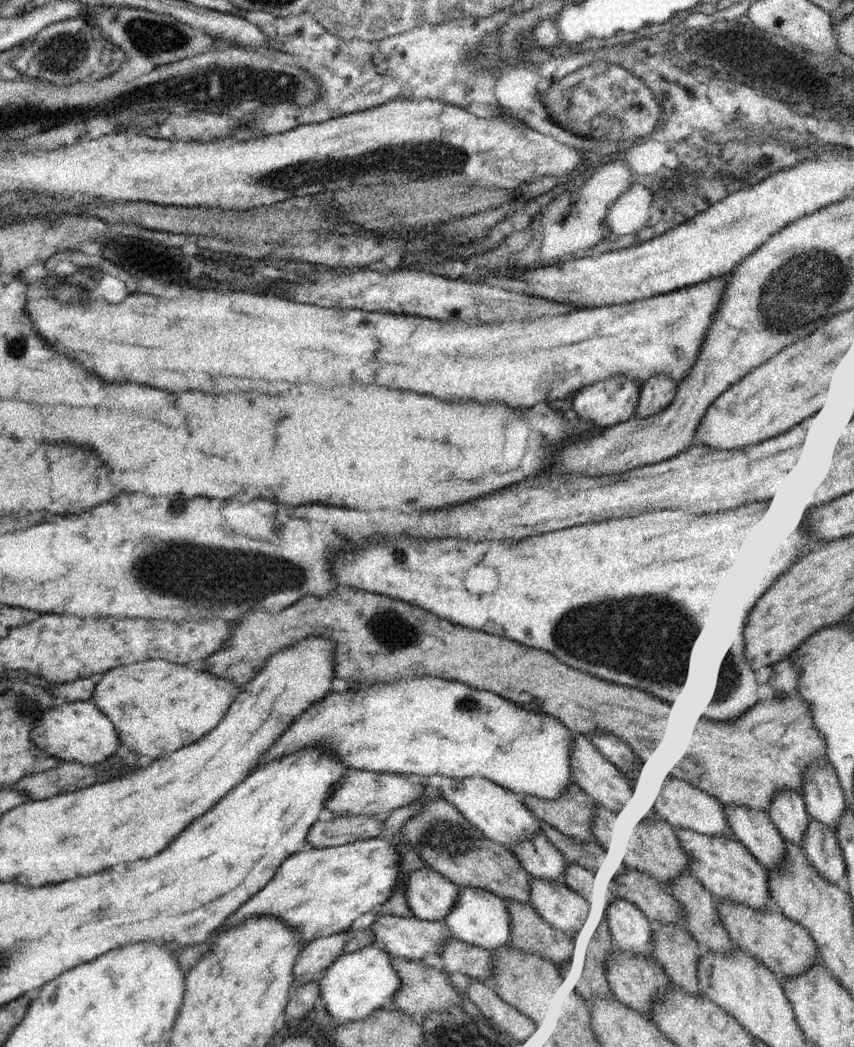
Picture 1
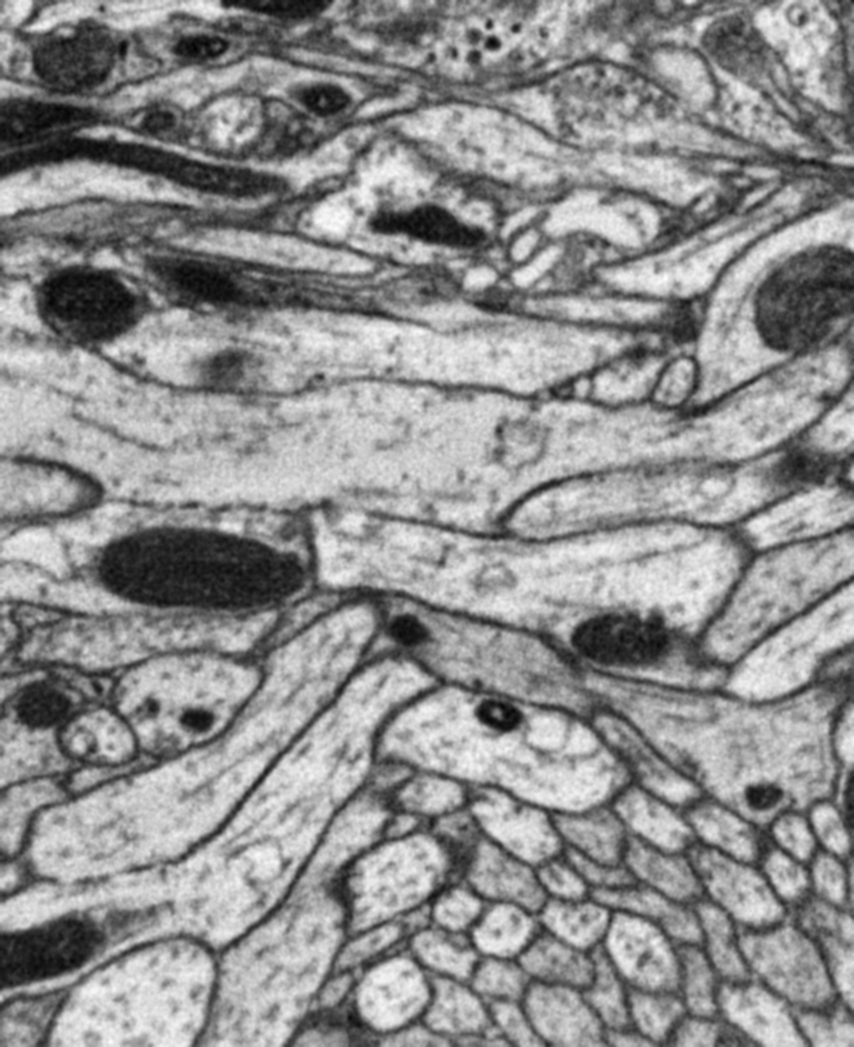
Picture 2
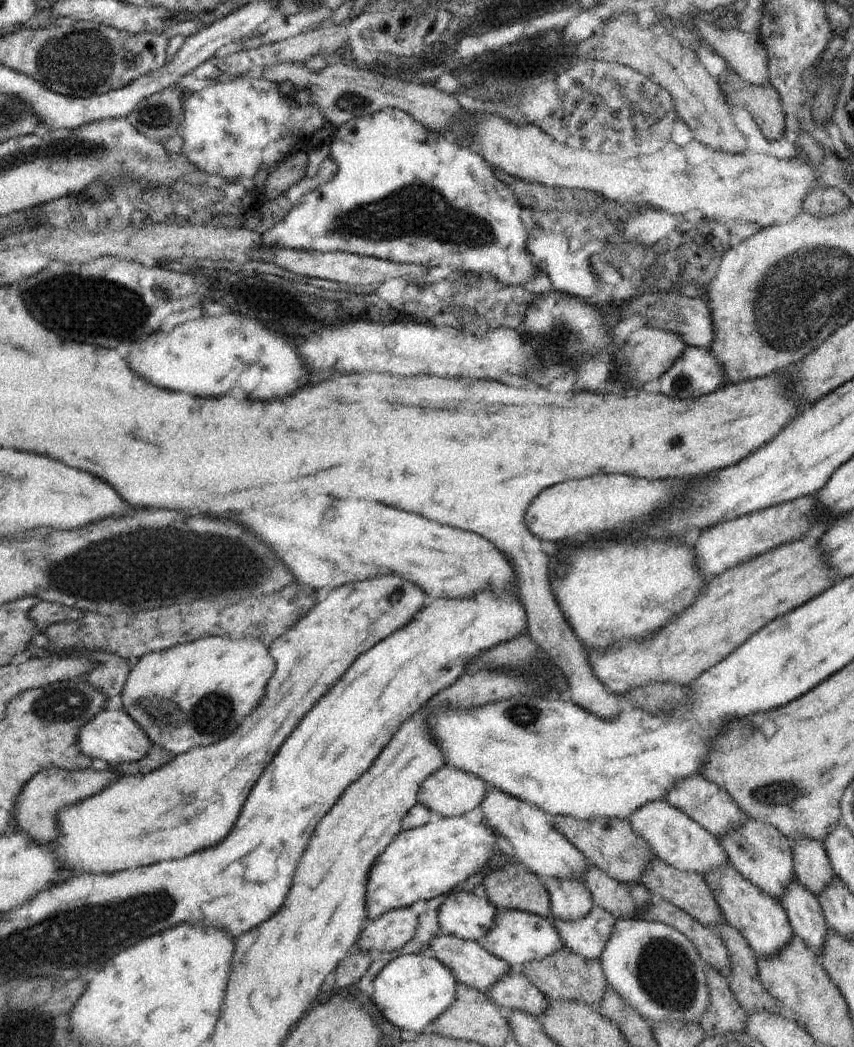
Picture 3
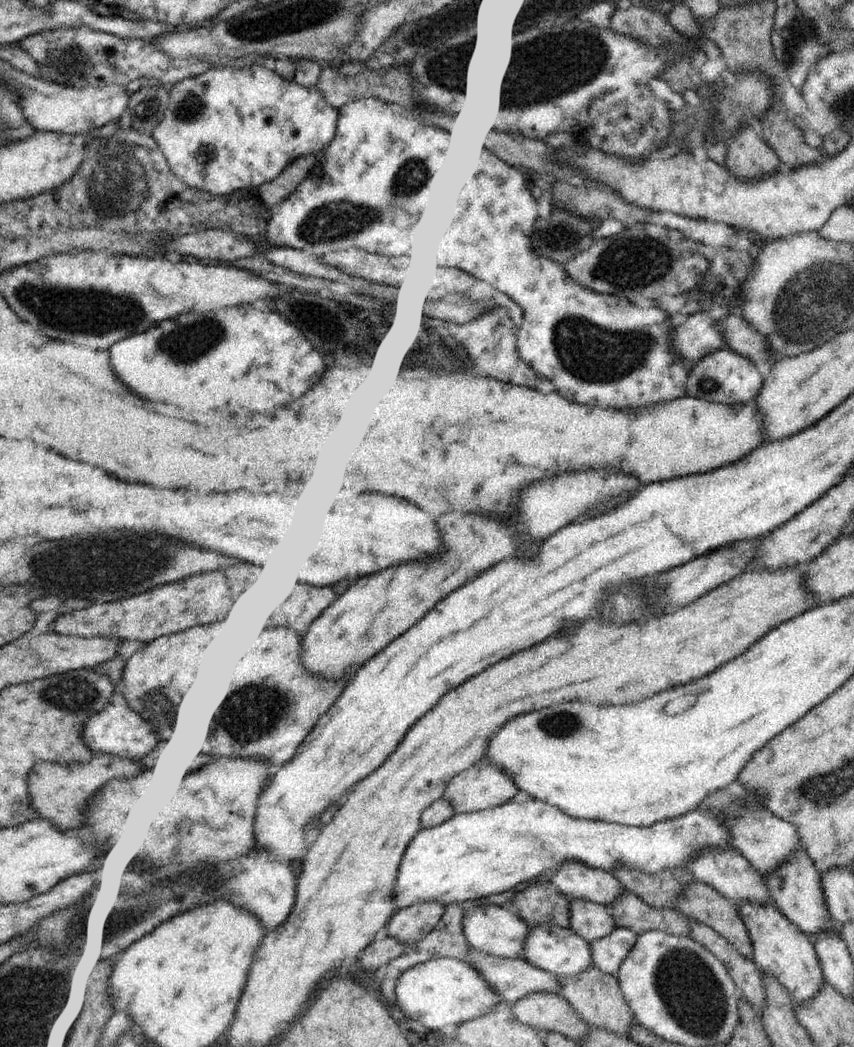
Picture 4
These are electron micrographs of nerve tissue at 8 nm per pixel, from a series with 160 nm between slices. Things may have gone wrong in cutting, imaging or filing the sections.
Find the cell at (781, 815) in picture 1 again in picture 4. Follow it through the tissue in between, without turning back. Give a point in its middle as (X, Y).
(845, 898)

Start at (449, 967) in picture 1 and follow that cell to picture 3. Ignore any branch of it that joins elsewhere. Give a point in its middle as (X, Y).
(513, 991)

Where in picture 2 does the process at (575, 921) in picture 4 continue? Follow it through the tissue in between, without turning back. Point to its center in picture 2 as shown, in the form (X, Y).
(558, 878)

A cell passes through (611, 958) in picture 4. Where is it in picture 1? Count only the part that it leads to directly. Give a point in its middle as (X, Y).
(563, 908)

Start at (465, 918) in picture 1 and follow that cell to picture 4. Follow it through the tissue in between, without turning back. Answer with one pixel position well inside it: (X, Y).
(556, 950)

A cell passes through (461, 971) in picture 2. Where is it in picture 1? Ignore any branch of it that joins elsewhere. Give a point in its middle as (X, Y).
(402, 938)

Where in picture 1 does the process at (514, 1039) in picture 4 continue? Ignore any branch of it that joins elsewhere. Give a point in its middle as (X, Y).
(424, 990)

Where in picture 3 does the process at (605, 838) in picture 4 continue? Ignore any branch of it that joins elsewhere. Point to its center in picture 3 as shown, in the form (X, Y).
(429, 861)

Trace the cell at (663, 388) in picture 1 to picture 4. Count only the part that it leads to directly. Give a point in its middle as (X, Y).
(722, 378)

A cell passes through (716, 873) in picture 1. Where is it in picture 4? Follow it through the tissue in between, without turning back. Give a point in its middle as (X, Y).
(782, 951)

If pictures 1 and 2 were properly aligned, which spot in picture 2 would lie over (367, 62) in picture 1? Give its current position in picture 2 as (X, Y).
(380, 68)

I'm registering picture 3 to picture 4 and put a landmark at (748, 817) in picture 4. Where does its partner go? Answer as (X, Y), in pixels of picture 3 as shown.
(733, 811)

